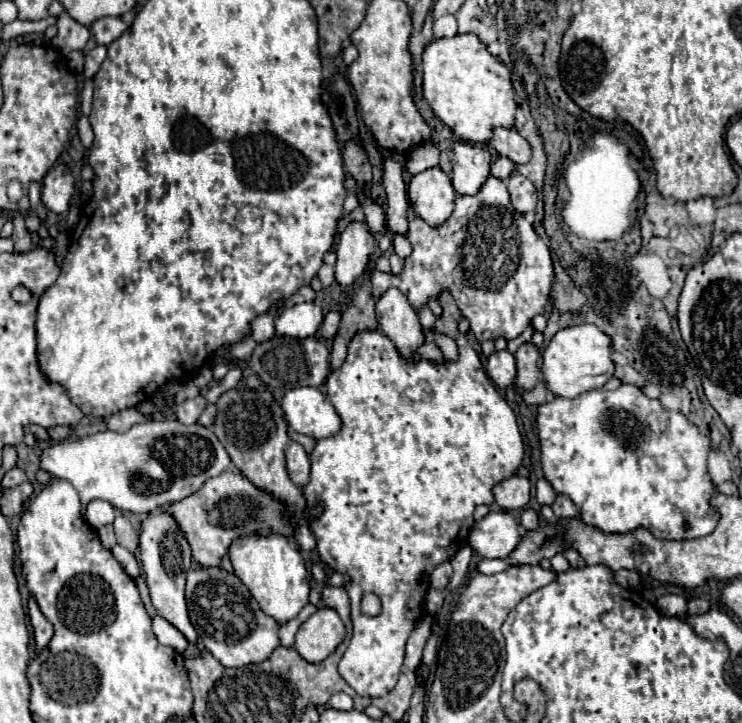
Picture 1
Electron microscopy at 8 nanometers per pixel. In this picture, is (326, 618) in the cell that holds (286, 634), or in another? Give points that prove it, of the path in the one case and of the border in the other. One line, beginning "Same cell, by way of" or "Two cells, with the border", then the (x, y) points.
Two cells, with the border (294, 647), (295, 636), (299, 632), (299, 626), (311, 614), (315, 614), (318, 607)

